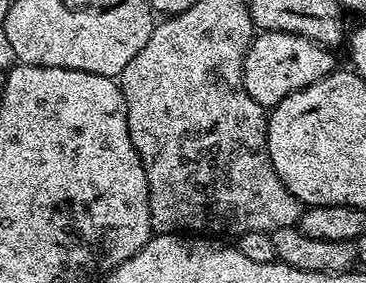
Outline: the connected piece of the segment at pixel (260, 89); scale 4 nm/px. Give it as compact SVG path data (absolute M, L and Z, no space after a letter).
M262 31L254 35L245 55L245 69L243 70L243 82L247 86L247 94L251 94L251 98L255 98L255 102L259 102L262 106L272 106L283 102L283 98L319 82L334 71L333 56L329 52L332 51L328 47L315 44L307 37L297 36L293 32Z

